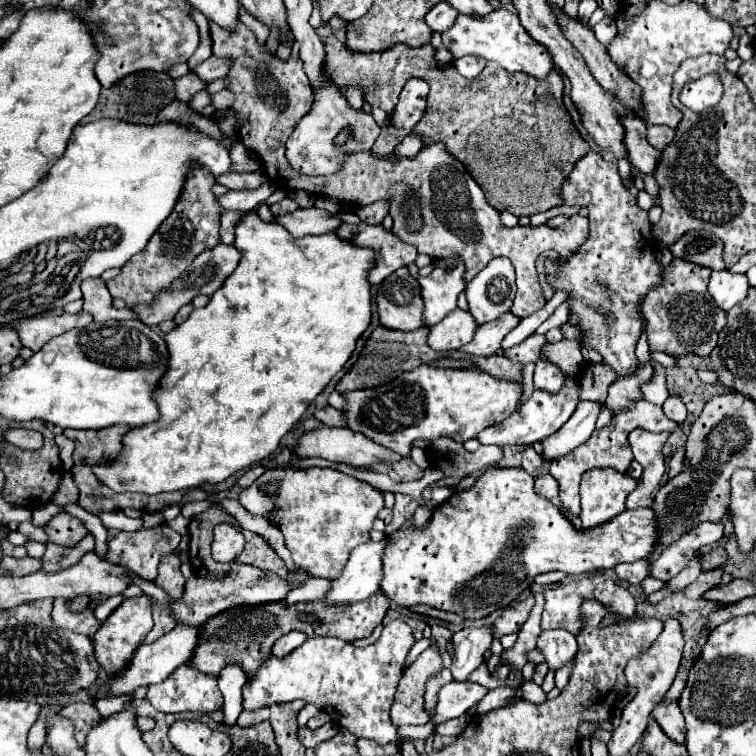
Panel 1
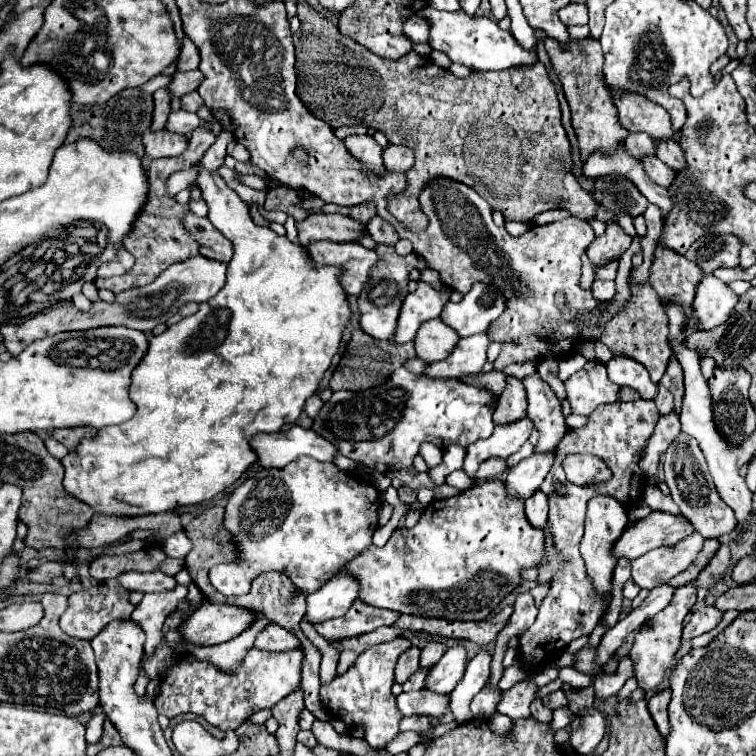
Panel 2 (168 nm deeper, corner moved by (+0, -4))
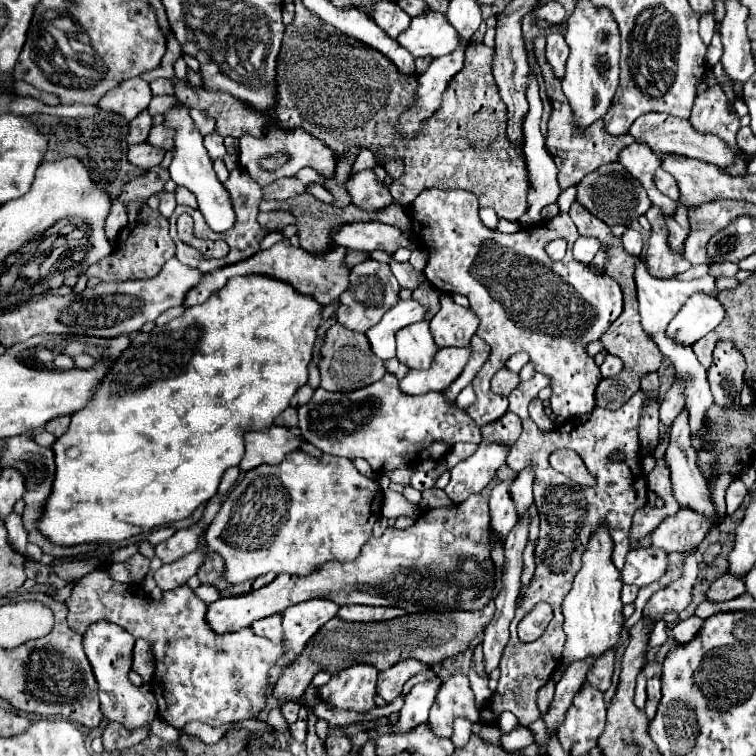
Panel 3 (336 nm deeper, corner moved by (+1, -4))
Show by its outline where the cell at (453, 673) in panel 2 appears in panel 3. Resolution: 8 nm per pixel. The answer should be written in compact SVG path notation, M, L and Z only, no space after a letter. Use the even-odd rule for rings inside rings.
M437 675L437 677L431 679L431 681L417 683L417 685L405 695L405 705L403 705L401 713L399 713L397 725L393 727L395 733L407 731L407 729L417 727L417 725L421 725L421 723L427 721L429 709L431 709L431 705L435 703L435 697L437 697L437 691L439 691L441 683L443 683L443 679Z

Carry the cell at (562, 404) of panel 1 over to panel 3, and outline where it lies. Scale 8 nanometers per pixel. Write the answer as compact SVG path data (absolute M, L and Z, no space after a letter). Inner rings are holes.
M479 445L479 449L471 457L463 459L451 469L451 481L445 487L445 493L451 497L453 503L461 503L469 495L479 493L495 477L495 471L507 461L507 455L509 445Z

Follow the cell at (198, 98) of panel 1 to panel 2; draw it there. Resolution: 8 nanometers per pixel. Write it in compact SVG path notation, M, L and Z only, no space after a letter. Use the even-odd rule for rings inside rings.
M178 109L178 111L174 111L174 113L168 115L168 121L166 121L164 129L170 131L170 133L178 133L178 135L190 137L190 131L194 131L198 123L200 123L200 119L198 119L196 113Z

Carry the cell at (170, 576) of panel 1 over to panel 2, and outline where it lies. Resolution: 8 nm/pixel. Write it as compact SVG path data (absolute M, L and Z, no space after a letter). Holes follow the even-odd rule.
M176 585L172 591L162 591L162 593L146 593L140 605L132 613L132 621L142 627L146 633L146 643L144 643L144 657L150 657L156 647L164 639L164 621L170 611L178 607L180 601L184 601L188 595L188 589L184 585Z

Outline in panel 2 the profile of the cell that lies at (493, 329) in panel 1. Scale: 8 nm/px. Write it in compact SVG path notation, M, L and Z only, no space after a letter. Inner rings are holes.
M478 333L466 339L460 339L454 347L454 351L434 363L428 365L424 375L430 379L462 379L466 375L476 375L482 371L486 363L486 349L490 345L490 339L486 339L486 333Z

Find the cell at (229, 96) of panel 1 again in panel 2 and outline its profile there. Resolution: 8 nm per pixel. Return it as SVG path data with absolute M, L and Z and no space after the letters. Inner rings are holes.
M190 91L190 93L186 93L186 95L180 97L180 107L182 107L184 111L196 111L196 109L200 109L202 105L204 105L204 101L202 101L202 97L198 95L198 91Z

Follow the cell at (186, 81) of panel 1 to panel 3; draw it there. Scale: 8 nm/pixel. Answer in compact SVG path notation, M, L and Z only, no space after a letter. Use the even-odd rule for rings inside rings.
M147 109L141 111L141 113L131 121L131 125L129 125L131 131L129 131L129 135L127 135L129 145L135 145L135 143L143 143L143 141L147 141L149 131L151 131L151 121L153 121L153 117L149 115Z

